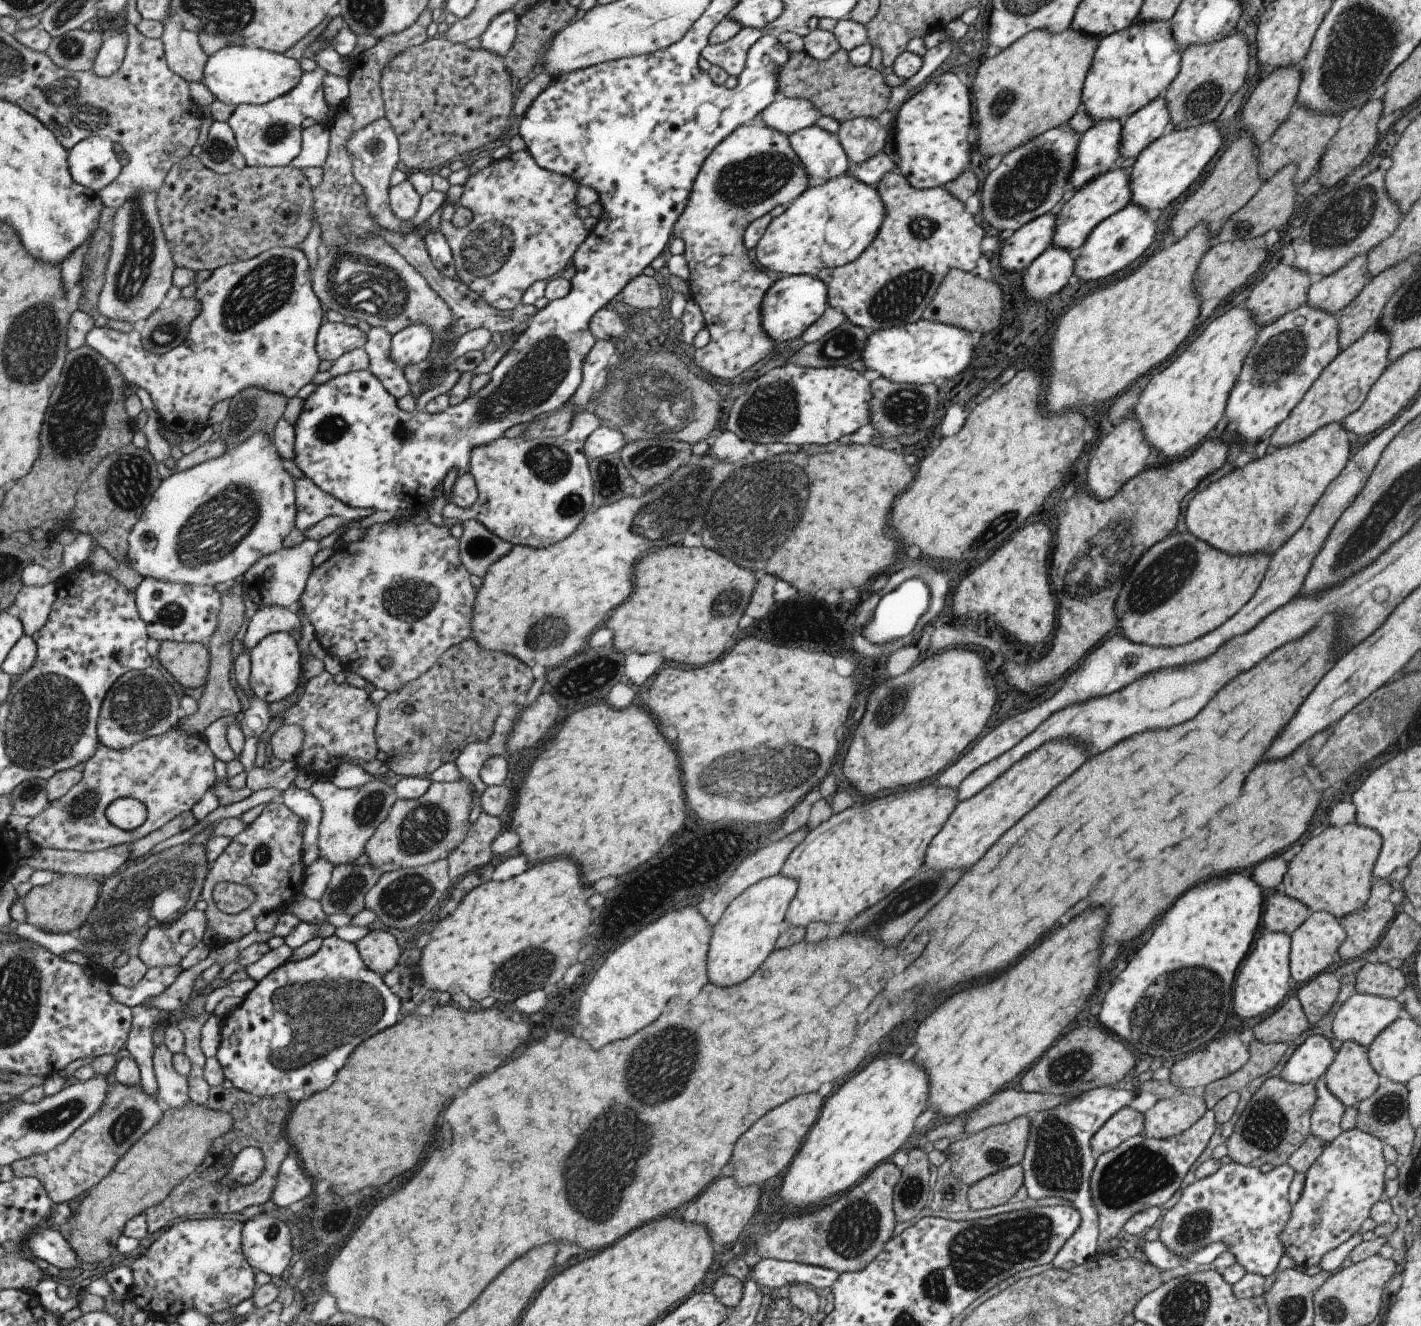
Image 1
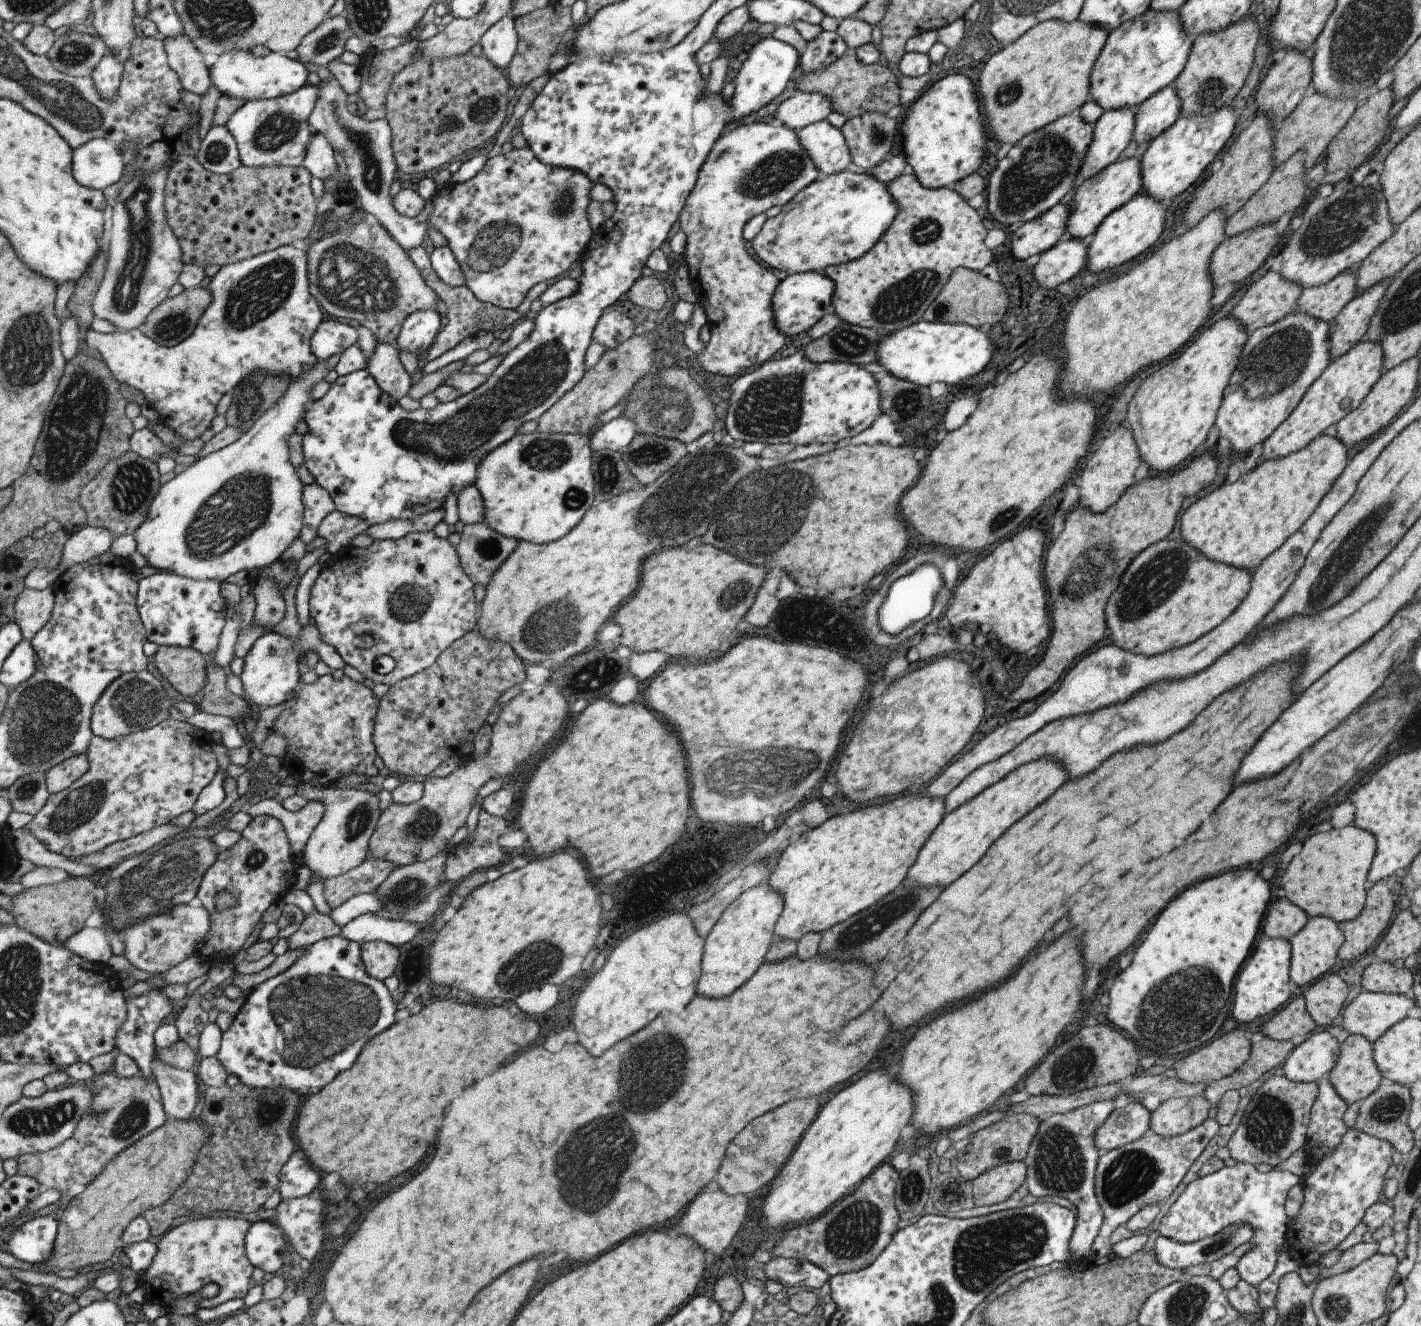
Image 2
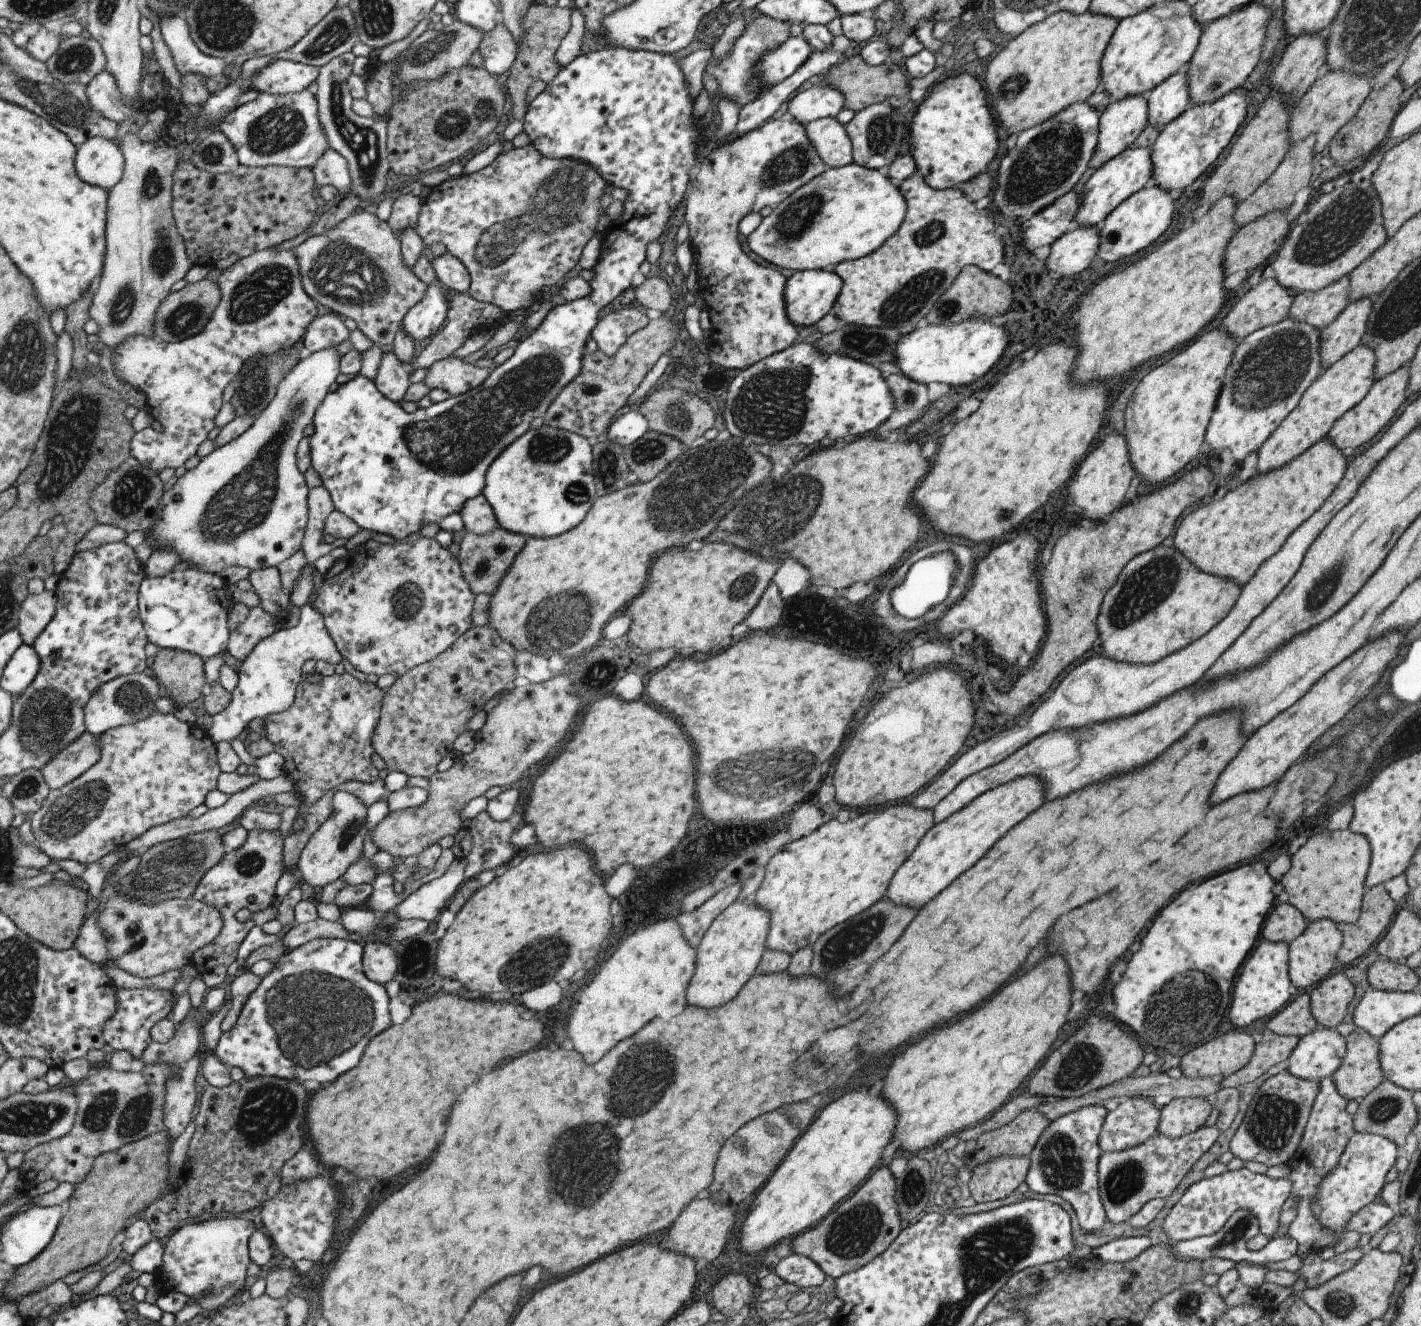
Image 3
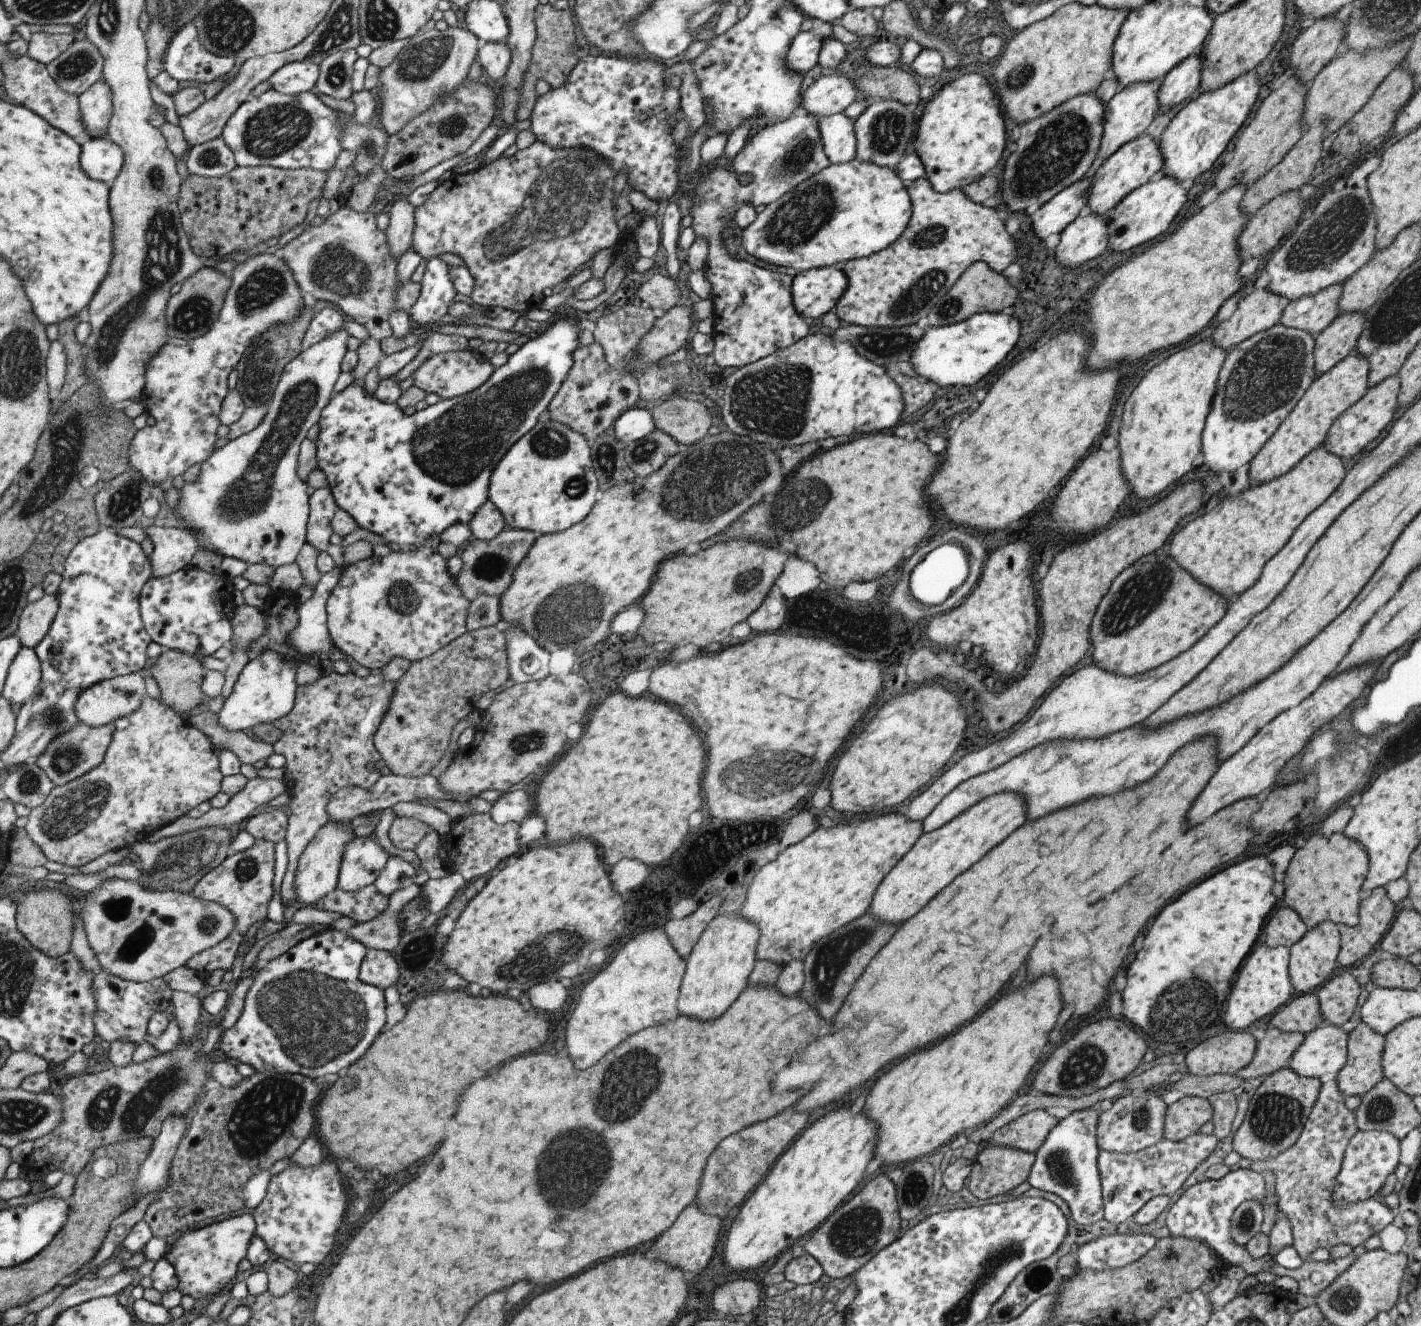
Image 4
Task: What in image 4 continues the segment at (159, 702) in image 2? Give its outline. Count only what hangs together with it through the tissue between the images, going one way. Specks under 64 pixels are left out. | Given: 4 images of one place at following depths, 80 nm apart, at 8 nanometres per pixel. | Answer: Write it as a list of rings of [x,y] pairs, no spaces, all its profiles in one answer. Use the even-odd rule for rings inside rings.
[[[139,672],[116,676],[98,682],[91,688],[84,690],[76,704],[76,713],[81,722],[88,724],[90,727],[102,727],[137,712],[142,707],[145,699],[149,697],[144,675],[144,672]]]

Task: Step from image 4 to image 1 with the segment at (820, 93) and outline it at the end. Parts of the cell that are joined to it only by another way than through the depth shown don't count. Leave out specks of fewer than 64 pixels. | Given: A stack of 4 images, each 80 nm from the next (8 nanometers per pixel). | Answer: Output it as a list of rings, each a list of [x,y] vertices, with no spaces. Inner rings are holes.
[[[779,95],[759,111],[759,116],[765,127],[789,136],[795,131],[813,125],[821,114],[806,100]]]

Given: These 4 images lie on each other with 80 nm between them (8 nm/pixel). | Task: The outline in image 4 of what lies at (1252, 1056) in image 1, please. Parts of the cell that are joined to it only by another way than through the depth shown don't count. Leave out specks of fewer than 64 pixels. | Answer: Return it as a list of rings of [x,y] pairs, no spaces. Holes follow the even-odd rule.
[[[1268,1026],[1263,1038],[1256,1042],[1253,1058],[1234,1075],[1243,1080],[1267,1076],[1287,1066],[1293,1051],[1303,1042],[1301,1033],[1286,1033]]]

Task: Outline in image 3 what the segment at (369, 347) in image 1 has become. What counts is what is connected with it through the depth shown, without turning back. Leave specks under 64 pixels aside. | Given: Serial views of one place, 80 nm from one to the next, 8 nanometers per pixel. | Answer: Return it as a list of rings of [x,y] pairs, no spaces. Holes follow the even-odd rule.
[[[386,352],[381,355],[372,380],[379,393],[399,403],[409,386],[409,376],[405,365],[392,352]]]

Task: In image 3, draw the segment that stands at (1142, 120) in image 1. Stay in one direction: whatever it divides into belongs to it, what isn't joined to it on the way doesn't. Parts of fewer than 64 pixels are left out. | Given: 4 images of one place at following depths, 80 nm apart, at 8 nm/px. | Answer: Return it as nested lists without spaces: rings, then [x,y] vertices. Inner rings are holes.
[[[1185,68],[1172,74],[1144,95],[1148,108],[1148,124],[1158,131],[1185,112],[1191,104],[1186,87]]]

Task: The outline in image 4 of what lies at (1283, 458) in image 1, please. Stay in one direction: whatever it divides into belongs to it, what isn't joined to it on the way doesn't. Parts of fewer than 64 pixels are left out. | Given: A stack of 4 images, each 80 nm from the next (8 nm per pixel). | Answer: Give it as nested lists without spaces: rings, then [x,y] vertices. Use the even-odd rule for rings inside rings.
[[[1319,446],[1298,460],[1297,464],[1285,474],[1264,483],[1251,484],[1245,492],[1229,493],[1209,512],[1193,518],[1173,534],[1169,544],[1171,558],[1174,558],[1182,569],[1191,570],[1189,574],[1197,582],[1213,588],[1215,592],[1221,592],[1225,598],[1237,596],[1257,580],[1261,566],[1273,554],[1279,552],[1279,548],[1289,540],[1289,536],[1293,534],[1293,530],[1299,526],[1299,523],[1305,520],[1310,512],[1321,506],[1337,488],[1346,472],[1341,461],[1342,459],[1337,455]]]

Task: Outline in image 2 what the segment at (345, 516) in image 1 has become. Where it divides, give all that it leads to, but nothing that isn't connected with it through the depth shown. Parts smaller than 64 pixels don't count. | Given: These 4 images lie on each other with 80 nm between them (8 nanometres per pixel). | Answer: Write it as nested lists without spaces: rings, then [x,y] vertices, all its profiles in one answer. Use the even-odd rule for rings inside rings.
[[[317,482],[313,484],[305,484],[303,488],[303,528],[299,532],[299,538],[308,544],[319,536],[321,526],[321,519],[325,518],[327,514],[336,510],[333,499],[325,492],[324,488]]]

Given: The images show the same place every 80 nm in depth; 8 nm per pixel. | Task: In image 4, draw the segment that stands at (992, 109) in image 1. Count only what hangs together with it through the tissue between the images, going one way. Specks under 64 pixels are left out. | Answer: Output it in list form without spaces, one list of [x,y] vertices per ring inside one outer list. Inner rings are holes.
[[[1069,3],[1015,34],[998,54],[991,72],[993,94],[1005,118],[1015,120],[1017,126],[1077,95],[1095,91],[1111,74],[1113,39],[1127,14],[1096,4],[1084,7]]]

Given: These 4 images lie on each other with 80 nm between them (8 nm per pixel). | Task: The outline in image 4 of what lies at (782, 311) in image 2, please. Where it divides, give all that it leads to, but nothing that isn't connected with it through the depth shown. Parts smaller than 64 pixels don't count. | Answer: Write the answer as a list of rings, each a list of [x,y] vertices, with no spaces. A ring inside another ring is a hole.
[[[819,267],[798,272],[791,281],[793,308],[800,317],[819,318],[833,310],[847,286],[847,277],[835,267]]]

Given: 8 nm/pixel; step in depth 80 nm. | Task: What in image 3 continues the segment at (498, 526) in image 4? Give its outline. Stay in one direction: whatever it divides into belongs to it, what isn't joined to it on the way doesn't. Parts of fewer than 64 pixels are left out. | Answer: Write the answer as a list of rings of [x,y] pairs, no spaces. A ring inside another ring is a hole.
[[[479,493],[468,498],[458,512],[465,530],[483,534],[498,526],[493,511],[484,496]]]

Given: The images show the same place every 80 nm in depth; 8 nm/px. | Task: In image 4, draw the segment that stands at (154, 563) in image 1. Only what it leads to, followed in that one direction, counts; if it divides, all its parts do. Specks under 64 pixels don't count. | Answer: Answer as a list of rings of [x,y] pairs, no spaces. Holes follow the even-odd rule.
[[[342,326],[333,333],[329,333],[319,344],[314,344],[311,348],[304,350],[293,362],[290,362],[285,368],[282,374],[281,380],[273,393],[272,401],[268,406],[267,414],[262,420],[262,423],[248,432],[246,435],[240,436],[235,440],[229,441],[226,445],[223,445],[220,449],[217,449],[203,464],[201,464],[200,473],[194,481],[187,481],[182,484],[180,488],[180,495],[178,497],[178,509],[176,514],[182,519],[182,524],[188,531],[191,531],[196,539],[200,542],[200,546],[204,550],[211,551],[220,555],[222,558],[228,556],[229,558],[237,558],[243,560],[248,565],[269,565],[274,569],[281,565],[288,565],[297,560],[300,555],[301,549],[305,546],[305,538],[307,538],[307,522],[310,519],[310,495],[312,490],[301,477],[299,473],[299,460],[300,460],[300,448],[307,438],[307,432],[319,424],[321,418],[321,411],[326,406],[327,402],[331,400],[333,393],[333,384],[337,380],[337,376],[341,374],[340,364],[343,362],[344,355],[347,354],[347,340],[349,335],[345,332]]]

